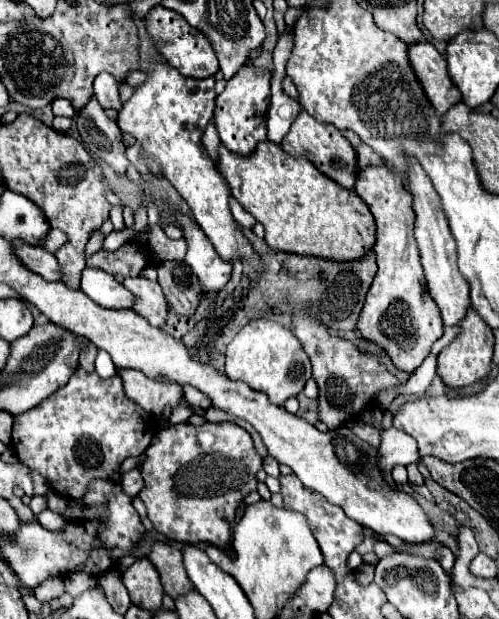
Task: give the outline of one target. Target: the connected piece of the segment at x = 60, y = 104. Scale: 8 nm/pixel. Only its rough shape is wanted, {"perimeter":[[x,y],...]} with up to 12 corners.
{"perimeter":[[57,98],[53,102],[55,116],[73,118],[75,110],[69,100]]}

